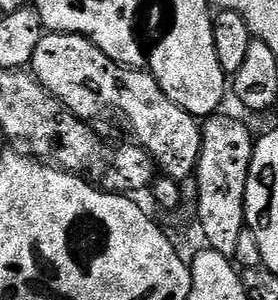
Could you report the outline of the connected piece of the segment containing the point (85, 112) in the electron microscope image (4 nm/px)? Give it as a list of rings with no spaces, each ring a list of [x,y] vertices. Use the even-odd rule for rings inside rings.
[[[53,33],[41,34],[38,49],[34,49],[30,70],[39,83],[66,110],[73,111],[78,118],[85,121],[96,121],[92,119],[108,114],[124,119],[125,125],[132,130],[131,138],[152,156],[155,166],[167,178],[184,181],[187,175],[189,178],[195,172],[196,163],[200,159],[201,124],[198,122],[197,116],[186,113],[186,109],[174,105],[174,101],[170,101],[170,97],[166,97],[166,93],[162,93],[151,70],[133,69],[116,63],[110,57],[106,57],[106,53],[102,53],[102,49],[98,45],[94,45],[86,36]]]

